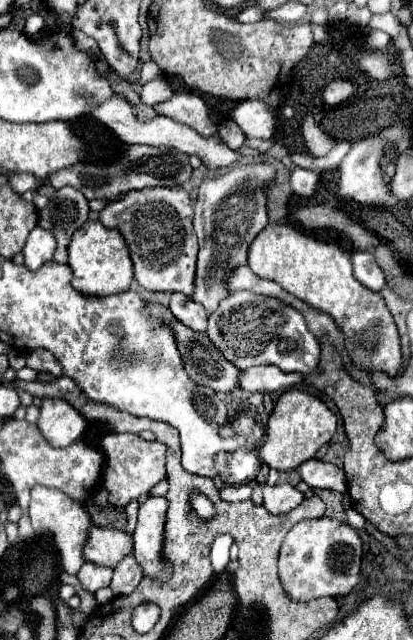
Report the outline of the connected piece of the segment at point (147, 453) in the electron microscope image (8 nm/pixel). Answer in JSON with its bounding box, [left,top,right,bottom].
[101,433,165,509]

